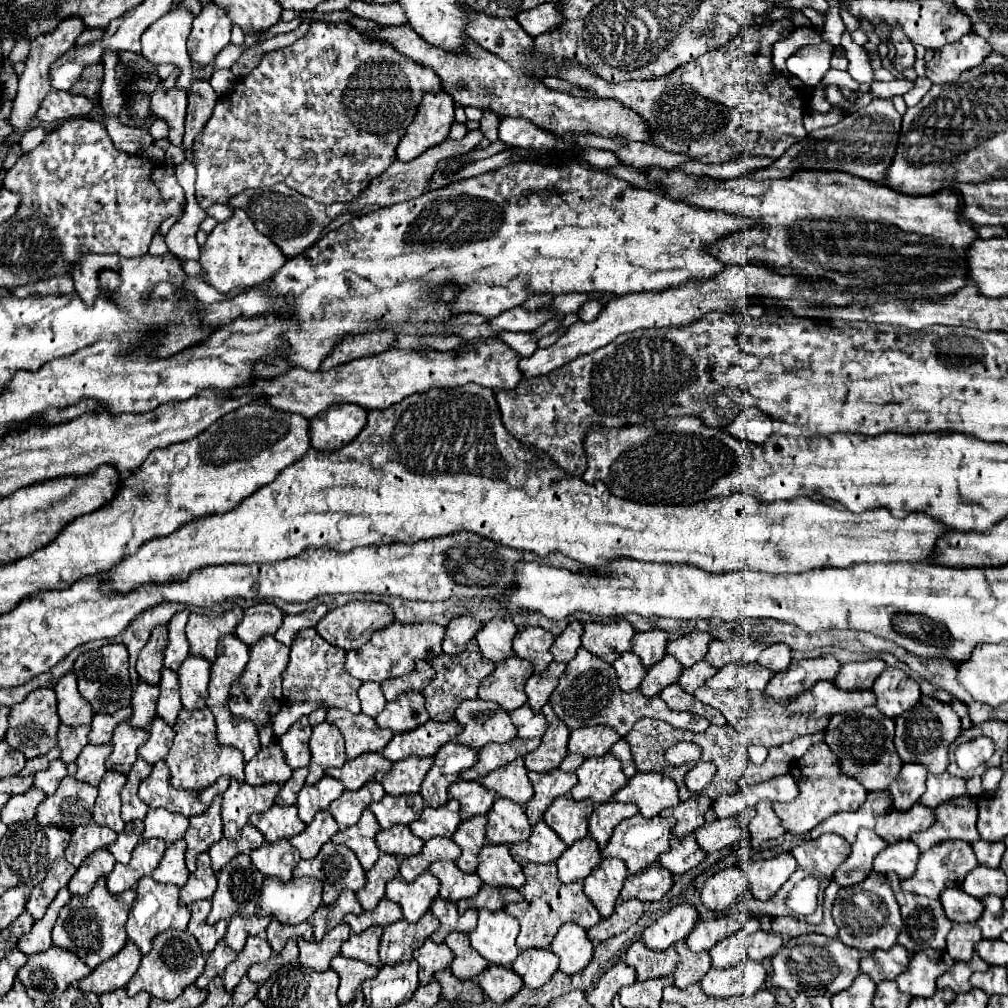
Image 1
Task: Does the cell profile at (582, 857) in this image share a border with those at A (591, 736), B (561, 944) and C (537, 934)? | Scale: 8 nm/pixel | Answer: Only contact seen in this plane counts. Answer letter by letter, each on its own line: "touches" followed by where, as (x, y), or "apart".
A: apart
B: apart
C: touches (563, 882)

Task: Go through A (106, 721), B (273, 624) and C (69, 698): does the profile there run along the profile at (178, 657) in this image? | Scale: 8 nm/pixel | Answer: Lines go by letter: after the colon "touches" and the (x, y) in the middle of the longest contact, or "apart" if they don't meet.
A: apart
B: apart
C: apart

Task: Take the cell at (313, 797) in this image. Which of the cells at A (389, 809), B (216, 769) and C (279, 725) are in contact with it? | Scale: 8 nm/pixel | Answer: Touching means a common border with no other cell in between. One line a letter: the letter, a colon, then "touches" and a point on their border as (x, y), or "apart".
A: apart
B: apart
C: apart

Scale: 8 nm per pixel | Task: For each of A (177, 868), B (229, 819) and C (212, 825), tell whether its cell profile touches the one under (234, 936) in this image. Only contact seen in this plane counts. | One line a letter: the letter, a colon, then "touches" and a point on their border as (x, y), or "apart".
A: apart
B: apart
C: apart

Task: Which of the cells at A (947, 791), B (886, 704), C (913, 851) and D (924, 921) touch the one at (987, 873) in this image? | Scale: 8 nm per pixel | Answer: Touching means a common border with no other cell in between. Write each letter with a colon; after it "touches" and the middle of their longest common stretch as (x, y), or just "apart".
A: apart
B: apart
C: apart
D: apart

